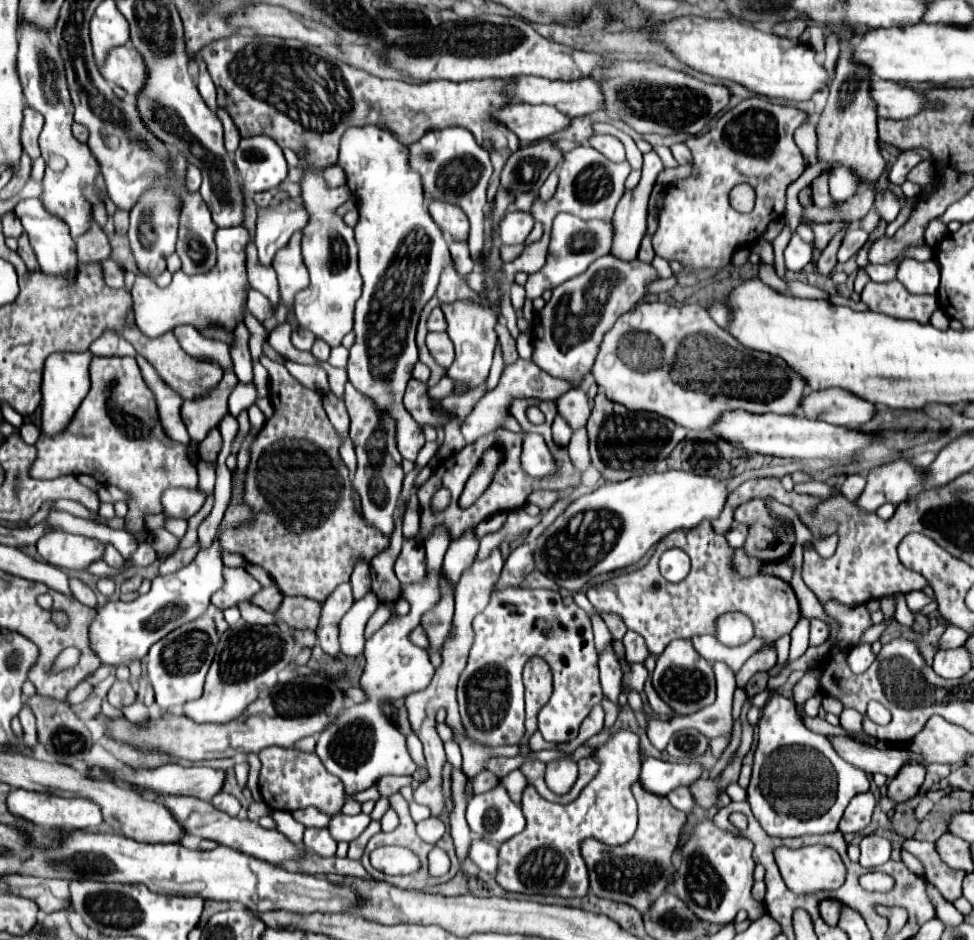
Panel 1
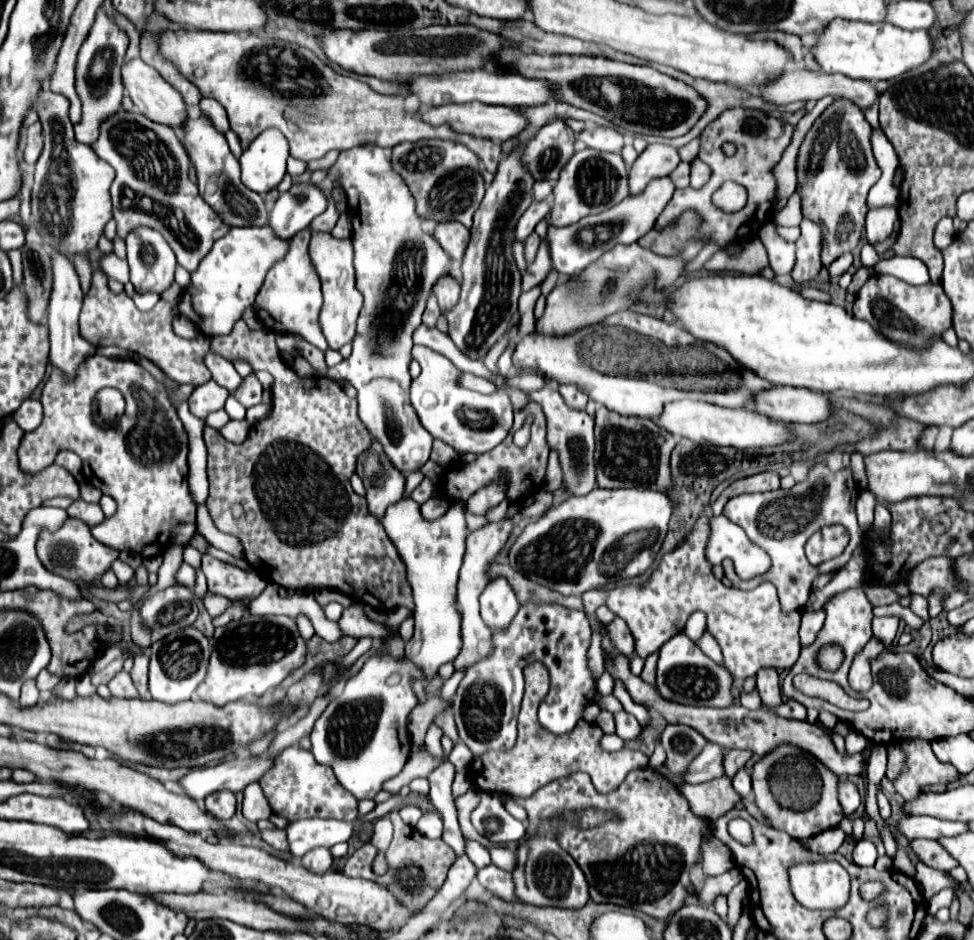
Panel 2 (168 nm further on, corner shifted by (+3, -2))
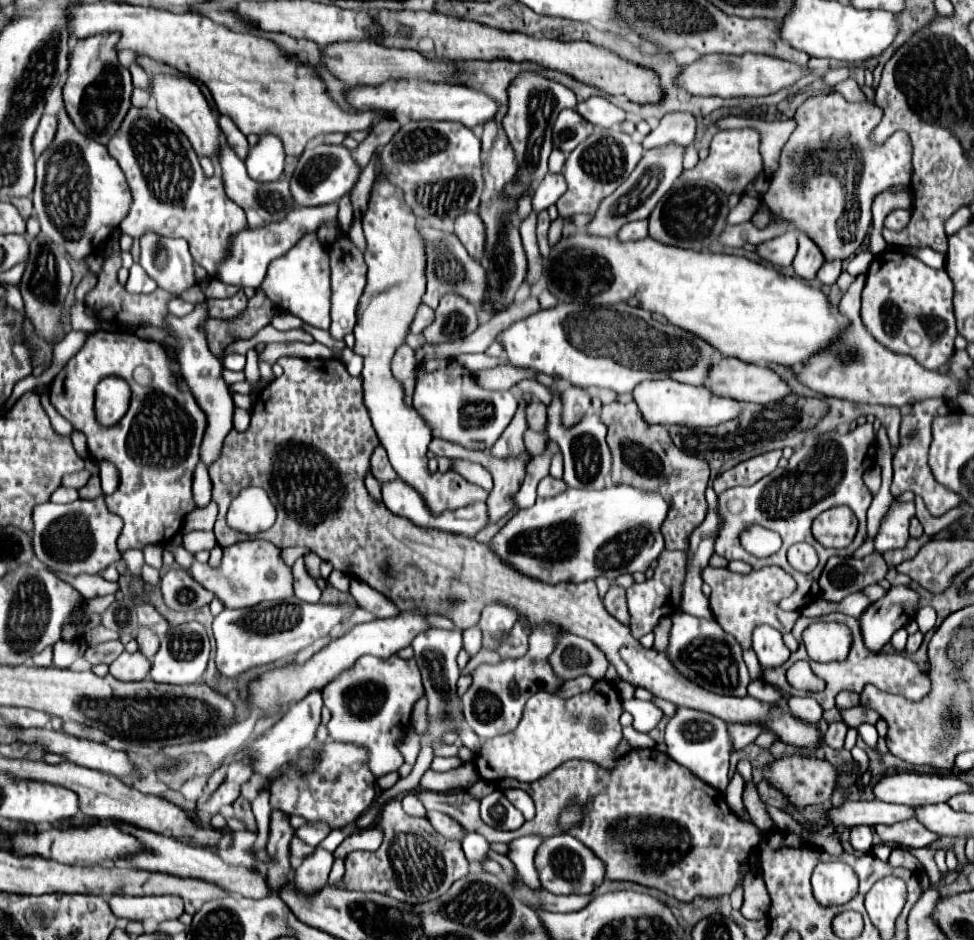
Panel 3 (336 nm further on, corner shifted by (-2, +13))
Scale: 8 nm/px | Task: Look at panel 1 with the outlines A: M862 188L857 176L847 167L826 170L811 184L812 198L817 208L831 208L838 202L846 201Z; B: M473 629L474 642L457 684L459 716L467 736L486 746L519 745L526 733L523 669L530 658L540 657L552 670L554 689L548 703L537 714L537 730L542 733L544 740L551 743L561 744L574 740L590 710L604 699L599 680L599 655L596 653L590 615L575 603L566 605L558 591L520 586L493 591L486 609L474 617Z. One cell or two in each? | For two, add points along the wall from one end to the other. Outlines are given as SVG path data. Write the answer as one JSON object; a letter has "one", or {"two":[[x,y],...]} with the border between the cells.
{"A":{"two":[[832,170],[828,176],[828,189],[837,202]]},"B":"one"}

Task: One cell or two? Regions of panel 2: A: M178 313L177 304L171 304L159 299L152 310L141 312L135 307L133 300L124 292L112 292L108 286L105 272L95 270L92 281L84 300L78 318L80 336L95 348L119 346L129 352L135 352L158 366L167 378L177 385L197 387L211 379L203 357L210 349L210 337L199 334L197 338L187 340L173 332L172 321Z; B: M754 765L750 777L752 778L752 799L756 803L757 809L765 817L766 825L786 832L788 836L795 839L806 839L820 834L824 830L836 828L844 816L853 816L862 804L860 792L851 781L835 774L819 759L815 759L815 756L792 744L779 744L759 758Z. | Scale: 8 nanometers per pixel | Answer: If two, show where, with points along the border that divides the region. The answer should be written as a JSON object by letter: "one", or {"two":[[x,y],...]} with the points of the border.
{"A":"one","B":{"two":[[843,778],[838,785],[838,801],[844,815]]}}

